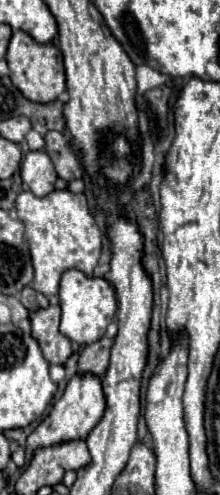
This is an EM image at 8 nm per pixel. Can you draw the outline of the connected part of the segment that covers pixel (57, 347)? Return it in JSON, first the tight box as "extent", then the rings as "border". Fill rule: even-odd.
{"extent":[32,306,72,364],"border":[[[48,306],[32,314],[32,338],[38,340],[44,358],[50,364],[64,364],[72,354],[72,342],[60,334],[60,308]]]}

